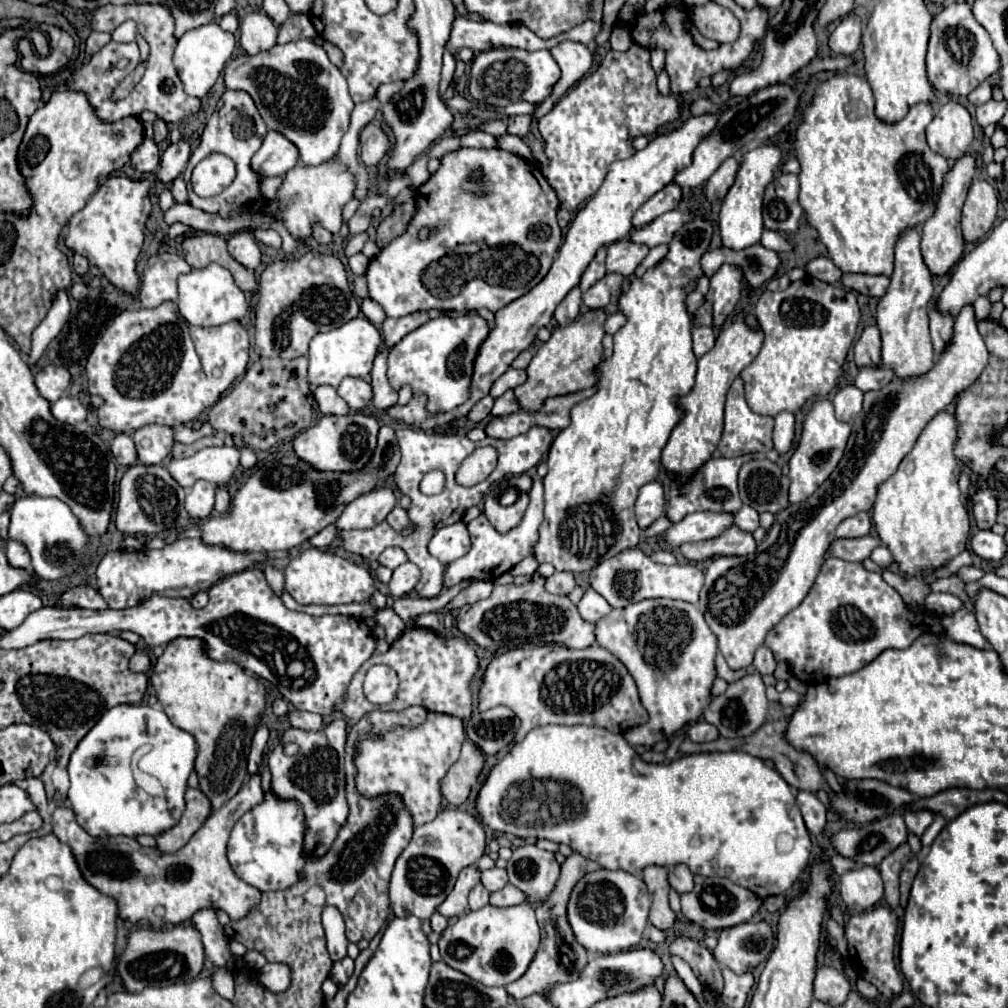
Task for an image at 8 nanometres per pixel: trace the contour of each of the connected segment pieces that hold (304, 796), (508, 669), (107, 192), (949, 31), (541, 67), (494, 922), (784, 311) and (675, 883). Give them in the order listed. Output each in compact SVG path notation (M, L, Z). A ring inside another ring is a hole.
M344 719L332 721L318 731L302 731L302 729L290 727L288 731L284 731L282 741L274 747L274 751L270 753L270 759L268 759L268 765L272 771L272 791L282 799L296 799L302 803L306 825L308 825L308 831L304 837L304 851L308 855L322 857L330 849L332 841L338 835L338 829L344 825L344 821L348 817L348 803L344 797L344 785L346 785L344 783L344 745L346 745L346 721ZM288 743L300 745L300 751L294 757L286 757L282 751L284 745L288 745Z
M542 645L542 647L518 647L494 657L484 673L484 683L480 687L480 711L492 707L510 707L522 721L514 743L524 739L528 731L540 725L598 725L612 733L624 733L632 727L644 725L648 713L640 703L636 683L624 663L616 659L608 649L592 645L586 649L568 649L564 645Z
M123 174L109 176L88 201L88 205L70 219L66 235L66 245L72 251L84 255L114 287L132 297L142 285L136 273L136 259L144 243L144 223L152 213L152 201L148 193L150 181L132 181Z
M954 1L942 13L938 13L930 25L930 43L926 55L928 81L940 93L950 97L968 95L974 87L978 87L984 79L1000 67L1000 57L992 47L990 35L984 27L974 19L972 9L966 1Z
M492 49L482 51L472 61L470 97L478 103L492 105L498 111L516 101L542 103L550 97L554 85L560 79L560 67L548 51L524 51L524 49Z
M528 903L514 907L486 905L478 911L462 915L454 925L448 925L438 941L442 961L462 971L470 979L488 987L506 987L520 979L528 969L540 943L540 927L534 917L534 909ZM458 947L466 947L468 953L458 957Z
M806 277L794 281L784 291L766 289L754 307L754 313L760 321L760 327L766 333L766 339L758 357L740 373L740 379L744 381L746 401L754 413L770 415L770 417L774 417L780 411L796 413L810 397L828 395L830 391L836 389L838 379L842 375L842 363L856 337L856 329L860 321L860 309L852 291L824 283L820 279Z
M680 863L680 865L676 865L676 867L670 869L670 877L668 877L668 881L670 881L670 887L674 887L674 889L682 895L682 893L692 891L694 875L690 873L690 869L688 869L684 863Z

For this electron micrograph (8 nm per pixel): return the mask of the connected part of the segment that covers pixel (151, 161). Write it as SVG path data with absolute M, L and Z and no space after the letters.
M144 138L142 143L132 153L132 167L140 173L152 173L160 163L158 145L152 139Z

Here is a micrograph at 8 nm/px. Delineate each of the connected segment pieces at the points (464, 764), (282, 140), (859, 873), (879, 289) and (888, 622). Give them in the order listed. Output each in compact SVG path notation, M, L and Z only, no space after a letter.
M466 739L458 761L448 769L448 773L440 783L440 791L444 799L452 805L464 803L482 771L482 765L484 765L484 757L480 749L470 739Z
M268 131L266 137L264 137L264 141L262 141L262 147L252 157L252 169L262 179L264 177L280 177L280 175L286 175L296 163L298 163L298 149L284 135L280 135L278 131Z
M860 865L840 875L840 895L848 909L866 911L882 899L882 877L878 867Z
M844 273L842 285L848 289L856 289L858 293L870 297L882 297L890 279L886 275L866 275L866 273Z
M836 557L824 559L820 573L816 577L816 583L812 585L810 593L804 597L804 601L792 609L766 637L766 647L774 653L776 661L786 661L800 681L806 685L820 683L828 677L842 677L852 671L858 671L860 667L868 665L876 655L880 655L886 649L906 649L910 647L920 635L932 633L932 635L946 635L954 643L972 645L976 649L990 649L990 643L984 639L984 635L978 629L976 617L966 607L960 607L952 615L936 617L932 613L914 613L898 595L896 589L892 589L880 573L870 573L864 569L862 563L848 563Z

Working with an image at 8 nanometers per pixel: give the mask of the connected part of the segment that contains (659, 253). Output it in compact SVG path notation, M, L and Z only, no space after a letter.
M668 244L659 245L650 249L646 258L636 268L635 275L641 277L650 267L653 267L658 261L662 260L668 253Z

